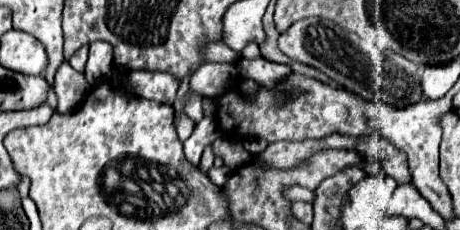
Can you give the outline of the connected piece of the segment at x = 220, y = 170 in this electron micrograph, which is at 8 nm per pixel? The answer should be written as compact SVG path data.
M211 167L209 171L207 171L207 177L215 183L215 185L219 185L219 187L223 187L225 183L227 183L227 179L229 179L229 175L231 175L231 171L229 171L229 167Z

